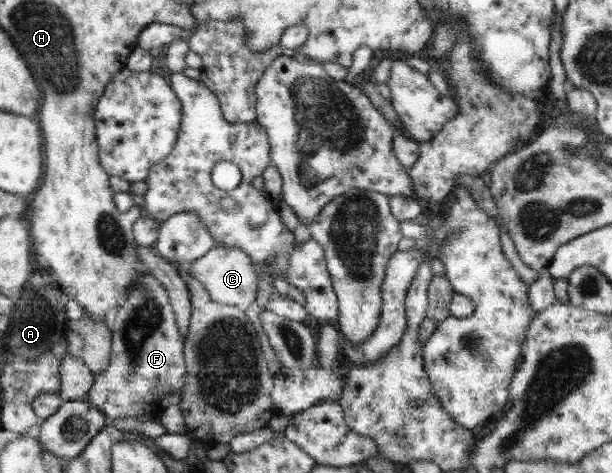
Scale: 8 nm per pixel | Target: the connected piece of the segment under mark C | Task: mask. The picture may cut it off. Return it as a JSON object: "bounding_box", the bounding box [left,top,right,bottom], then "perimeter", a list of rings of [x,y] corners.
{"bounding_box":[188,245,259,311],"perimeter":[[[224,245],[214,246],[204,257],[198,258],[191,265],[188,273],[204,286],[214,302],[237,306],[246,311],[255,301],[259,276],[254,264],[250,264],[250,258],[242,249]]]}

